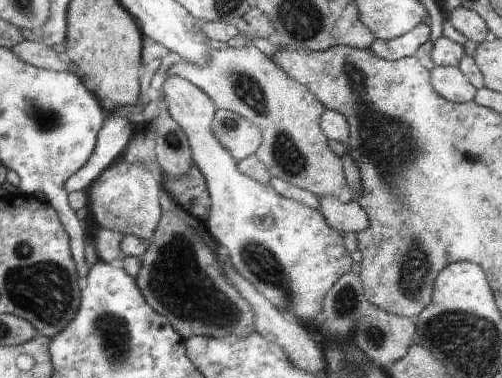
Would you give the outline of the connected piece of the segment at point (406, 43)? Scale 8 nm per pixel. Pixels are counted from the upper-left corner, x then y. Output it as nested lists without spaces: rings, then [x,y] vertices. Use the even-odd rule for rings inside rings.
[[[421,22],[415,29],[398,38],[385,41],[376,39],[369,49],[387,61],[415,56],[419,46],[429,39],[429,32],[430,26]]]

